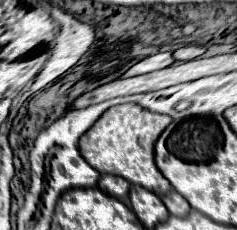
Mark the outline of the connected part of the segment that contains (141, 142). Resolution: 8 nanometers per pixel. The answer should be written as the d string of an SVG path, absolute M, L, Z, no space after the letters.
M137 104L113 106L79 138L81 156L101 174L117 174L131 184L139 184L153 194L163 196L171 190L171 184L159 172L153 160L153 146L159 134L171 124L171 118L165 114L149 112Z

